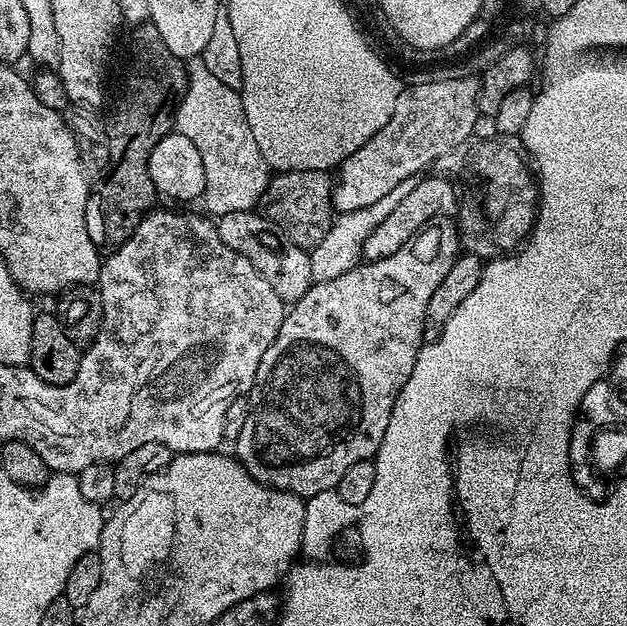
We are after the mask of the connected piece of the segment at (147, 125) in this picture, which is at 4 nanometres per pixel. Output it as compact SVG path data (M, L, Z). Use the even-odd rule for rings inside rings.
M143 22L140 28L132 30L131 53L127 60L123 89L115 104L115 121L106 129L107 177L88 191L85 206L89 238L93 238L95 247L103 254L120 248L131 237L133 222L152 207L150 193L153 188L148 181L147 161L154 147L172 131L177 101L187 89L188 69L184 61L175 57L169 46L161 42L150 22Z

